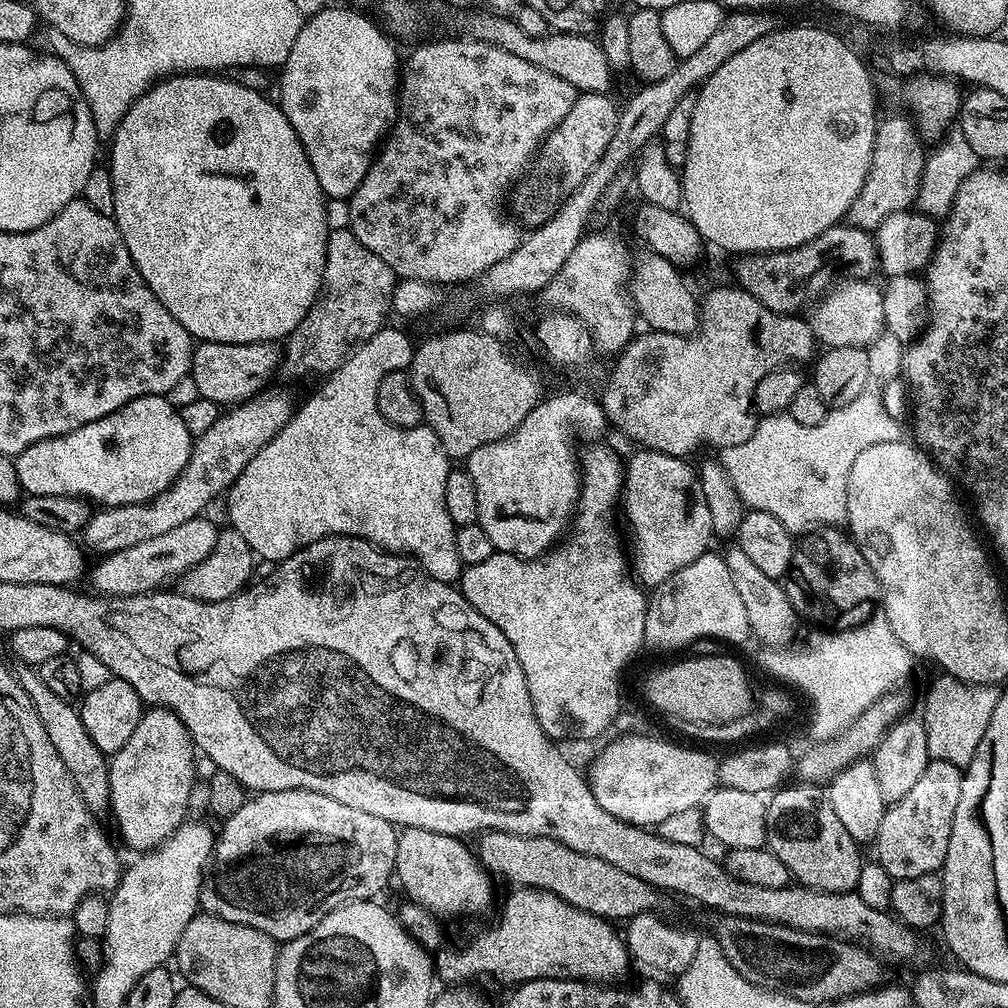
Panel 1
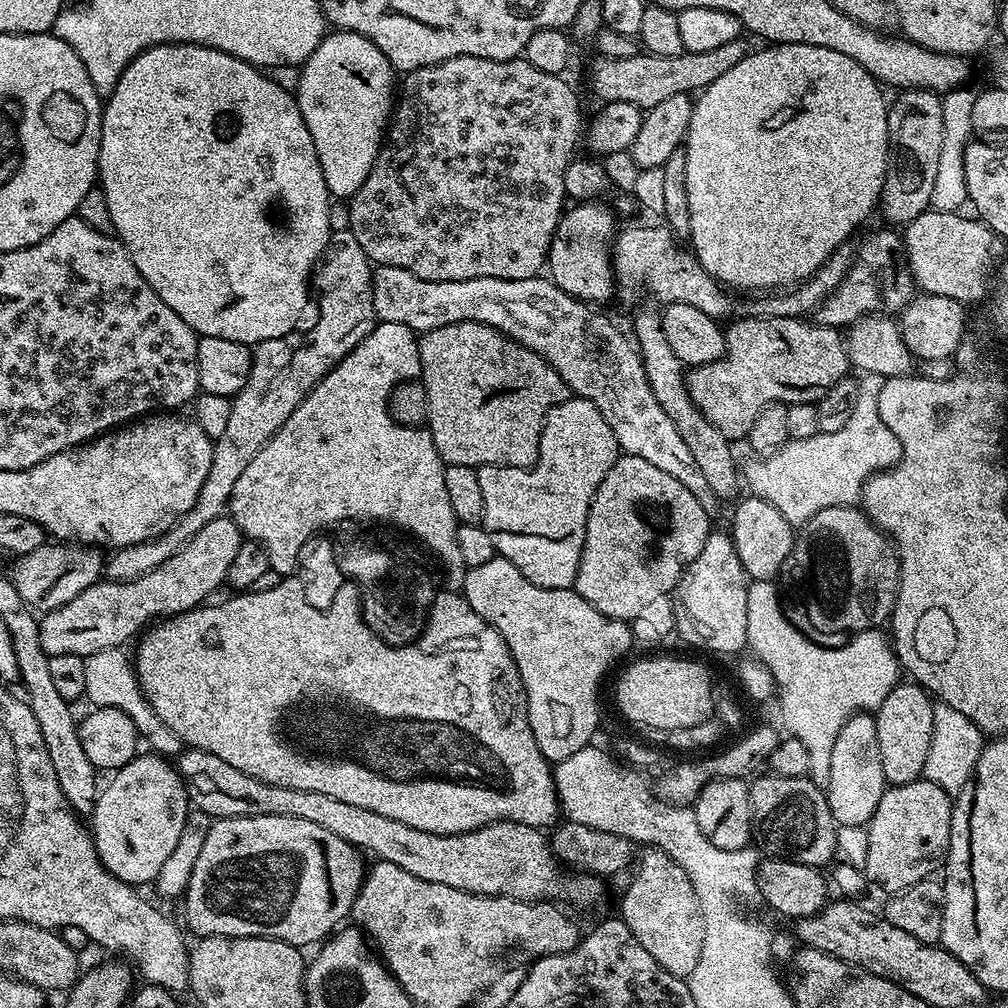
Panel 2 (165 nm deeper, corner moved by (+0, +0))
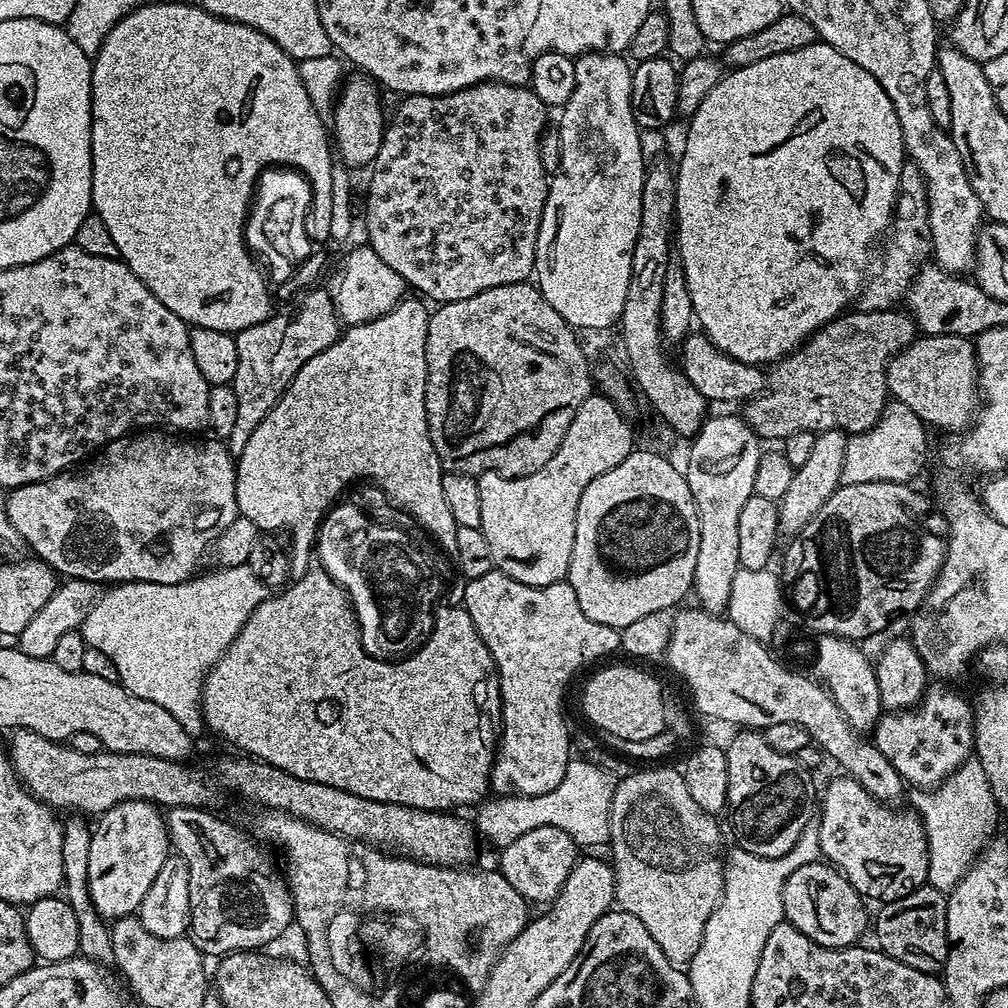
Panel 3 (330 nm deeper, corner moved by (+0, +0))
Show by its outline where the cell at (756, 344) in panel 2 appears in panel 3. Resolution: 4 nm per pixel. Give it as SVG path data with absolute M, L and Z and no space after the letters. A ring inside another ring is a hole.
M848 310L822 326L808 337L795 352L771 365L766 376L766 391L743 405L742 419L756 431L761 441L783 442L790 434L825 432L837 428L839 432L855 434L869 432L880 421L884 406L890 399L888 364L903 348L917 339L916 323L907 311L860 312Z

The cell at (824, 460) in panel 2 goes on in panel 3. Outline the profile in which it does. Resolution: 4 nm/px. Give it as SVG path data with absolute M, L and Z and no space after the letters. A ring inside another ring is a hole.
M889 399L880 416L869 432L849 435L846 446L846 462L842 466L842 481L845 484L858 482L898 482L907 484L924 468L928 460L929 429L923 420L902 402Z

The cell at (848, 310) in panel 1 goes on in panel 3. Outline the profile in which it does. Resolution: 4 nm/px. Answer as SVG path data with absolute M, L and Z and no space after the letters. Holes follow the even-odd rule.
M921 335L889 362L888 391L891 399L910 406L929 429L952 432L948 434L965 431L982 403L975 343L966 336Z

